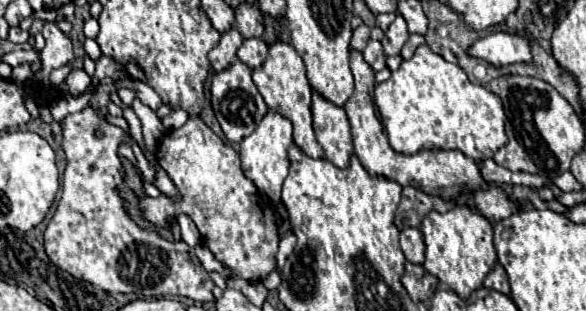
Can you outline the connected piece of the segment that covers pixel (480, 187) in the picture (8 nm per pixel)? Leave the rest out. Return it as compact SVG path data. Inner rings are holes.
M356 50L350 52L350 68L354 74L354 94L346 102L344 110L352 124L354 154L358 156L358 160L362 162L362 166L368 170L370 176L384 176L392 182L398 182L400 186L414 186L430 196L440 196L446 202L466 204L470 208L474 208L476 212L480 212L490 222L504 220L504 218L512 216L514 212L518 212L520 202L508 198L502 188L486 186L486 190L484 190L484 178L480 174L478 164L458 150L454 150L454 152L452 150L420 150L414 156L394 152L388 146L388 136L386 136L386 130L376 114L376 106L374 106L374 98L372 98L372 90L376 86L374 70L370 70L370 66L364 62L362 52L356 52Z

